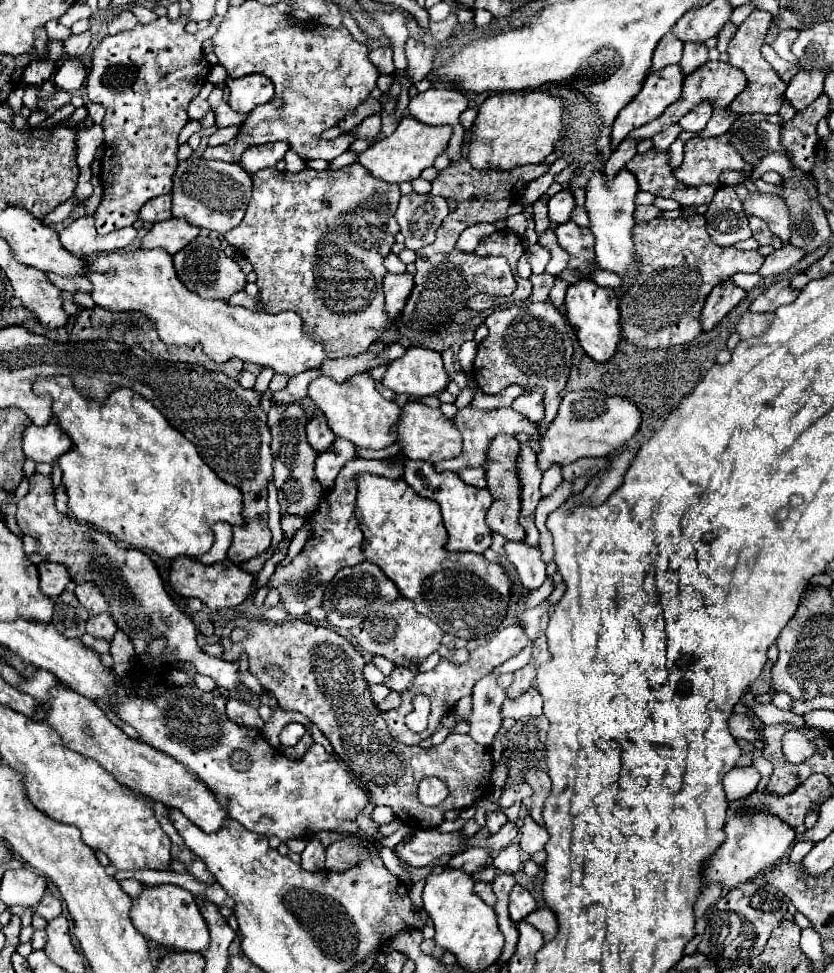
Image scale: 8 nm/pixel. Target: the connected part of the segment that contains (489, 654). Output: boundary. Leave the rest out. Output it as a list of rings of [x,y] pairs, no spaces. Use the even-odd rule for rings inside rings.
[[[507,626],[507,628],[503,628],[503,630],[497,630],[485,644],[477,646],[477,648],[471,652],[471,656],[469,656],[469,662],[465,662],[465,664],[461,664],[461,666],[455,666],[453,662],[449,662],[449,660],[443,658],[433,670],[429,670],[429,672],[419,672],[419,674],[413,678],[411,686],[403,692],[403,702],[401,702],[401,706],[399,706],[397,710],[387,710],[387,712],[383,712],[383,718],[385,718],[385,722],[389,724],[393,738],[395,738],[397,742],[403,742],[403,744],[409,744],[409,746],[419,744],[419,742],[425,740],[425,738],[431,738],[433,732],[437,732],[437,730],[441,728],[441,718],[457,704],[459,698],[471,694],[471,690],[473,690],[473,686],[475,686],[475,682],[477,682],[479,678],[483,678],[483,676],[489,674],[493,668],[497,668],[499,664],[503,664],[505,660],[509,660],[511,656],[515,656],[517,652],[521,652],[521,648],[527,646],[527,644],[531,644],[531,640],[527,638],[527,634],[523,632],[521,626]],[[417,694],[425,694],[425,696],[431,700],[429,726],[427,726],[427,730],[421,732],[421,734],[415,734],[415,732],[411,732],[411,730],[405,726],[405,716],[411,712],[411,708],[413,708],[413,698],[415,698]]]

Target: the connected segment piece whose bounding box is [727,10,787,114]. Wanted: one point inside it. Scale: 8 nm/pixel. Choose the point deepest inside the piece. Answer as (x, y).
(764, 89)

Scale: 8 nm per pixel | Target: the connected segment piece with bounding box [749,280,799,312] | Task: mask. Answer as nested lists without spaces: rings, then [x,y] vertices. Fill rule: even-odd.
[[[779,280],[761,292],[749,306],[751,312],[775,312],[781,304],[791,304],[799,296],[797,290],[791,288],[789,280]]]

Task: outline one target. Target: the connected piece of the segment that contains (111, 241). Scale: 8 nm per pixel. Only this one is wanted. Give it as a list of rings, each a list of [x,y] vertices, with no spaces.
[[[87,214],[79,220],[75,220],[71,226],[67,226],[61,234],[61,246],[73,254],[73,256],[87,256],[97,252],[115,252],[121,248],[127,248],[137,236],[137,230],[133,226],[121,228],[117,232],[109,232],[105,236],[99,236],[95,232],[95,216]]]

